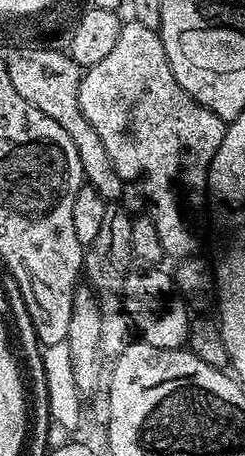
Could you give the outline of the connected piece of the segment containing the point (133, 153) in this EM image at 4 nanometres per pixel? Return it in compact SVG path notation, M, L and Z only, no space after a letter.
M128 19L120 27L117 42L113 50L109 50L109 55L80 75L79 101L81 114L85 114L85 118L89 118L89 126L97 130L97 138L101 138L105 145L113 170L121 174L124 182L138 182L142 186L164 253L168 257L175 256L176 261L196 255L203 240L203 207L209 201L207 175L217 154L217 146L221 146L221 138L225 138L227 124L217 118L213 110L201 106L201 102L197 102L183 89L181 82L177 82L158 31Z

